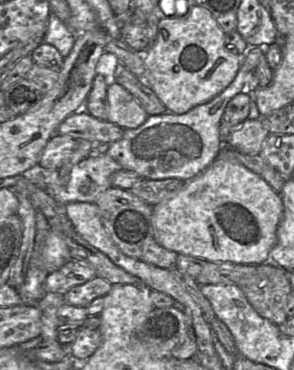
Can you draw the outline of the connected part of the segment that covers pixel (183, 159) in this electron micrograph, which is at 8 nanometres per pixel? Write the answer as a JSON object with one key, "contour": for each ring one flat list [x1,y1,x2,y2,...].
{"contour":[[239,69,229,86,209,102,199,105,182,115,166,112,148,116,146,121,135,129,124,129,123,137,109,144,107,155,115,159,123,169,136,173,142,179,179,179,190,181,201,174,217,158,222,145,220,141,220,122,228,102,237,94,244,93,248,72]]}

